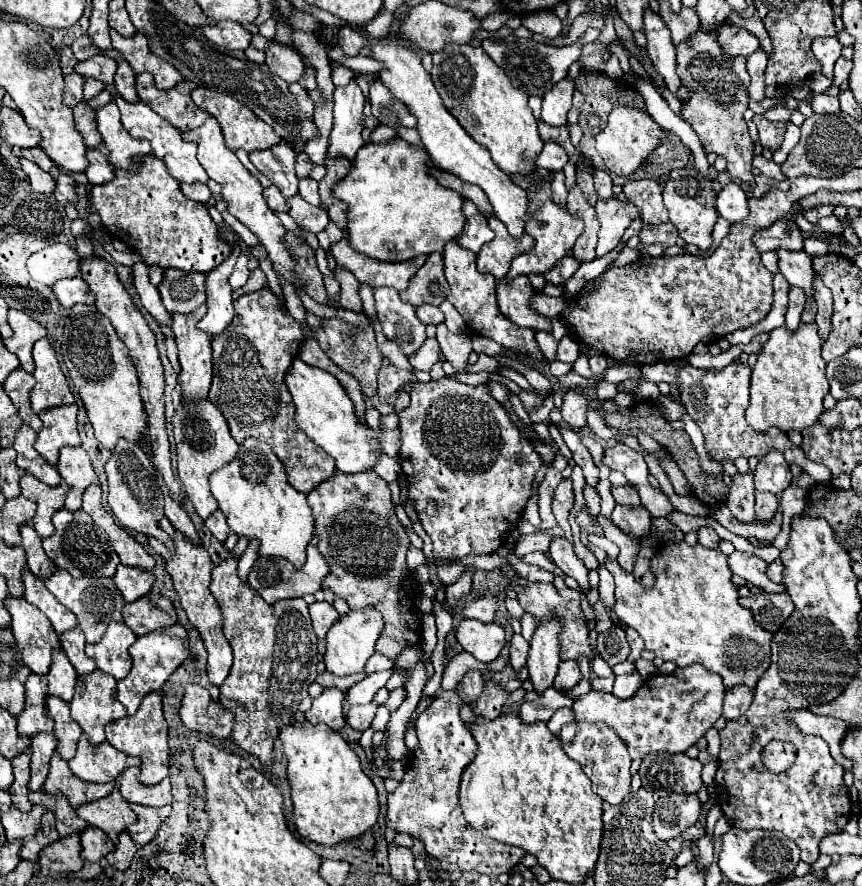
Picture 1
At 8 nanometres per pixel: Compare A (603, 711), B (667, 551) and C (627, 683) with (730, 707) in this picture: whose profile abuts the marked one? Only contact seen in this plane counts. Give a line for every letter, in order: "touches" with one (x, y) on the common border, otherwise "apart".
A: touches (722, 703)
B: touches (740, 685)
C: apart

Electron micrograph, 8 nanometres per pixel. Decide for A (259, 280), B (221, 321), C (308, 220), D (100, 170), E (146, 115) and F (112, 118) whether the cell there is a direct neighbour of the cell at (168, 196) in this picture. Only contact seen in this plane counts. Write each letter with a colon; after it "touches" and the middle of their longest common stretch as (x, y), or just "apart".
A: apart
B: touches (229, 252)
C: apart
D: touches (108, 181)
E: touches (166, 167)
F: touches (137, 165)

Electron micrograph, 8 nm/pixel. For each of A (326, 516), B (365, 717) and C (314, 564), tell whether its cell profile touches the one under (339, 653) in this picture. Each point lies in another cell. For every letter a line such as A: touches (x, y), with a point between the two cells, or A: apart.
A: touches (382, 620)
B: apart
C: apart

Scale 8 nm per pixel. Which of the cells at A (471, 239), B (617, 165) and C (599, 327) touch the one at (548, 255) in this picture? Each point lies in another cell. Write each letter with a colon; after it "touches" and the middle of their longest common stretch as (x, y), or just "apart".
A: apart
B: apart
C: apart

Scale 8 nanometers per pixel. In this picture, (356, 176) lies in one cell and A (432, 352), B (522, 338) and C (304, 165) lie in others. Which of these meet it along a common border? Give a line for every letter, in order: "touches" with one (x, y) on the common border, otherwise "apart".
A: apart
B: touches (446, 243)
C: apart

